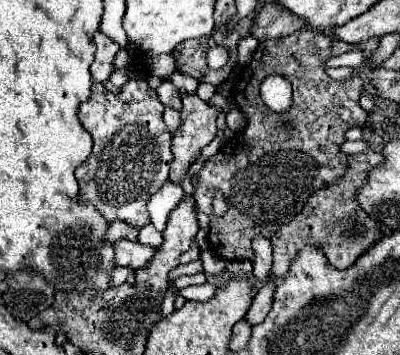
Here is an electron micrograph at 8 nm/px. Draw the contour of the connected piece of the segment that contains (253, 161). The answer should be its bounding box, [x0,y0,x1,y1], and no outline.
[194,28,380,260]

